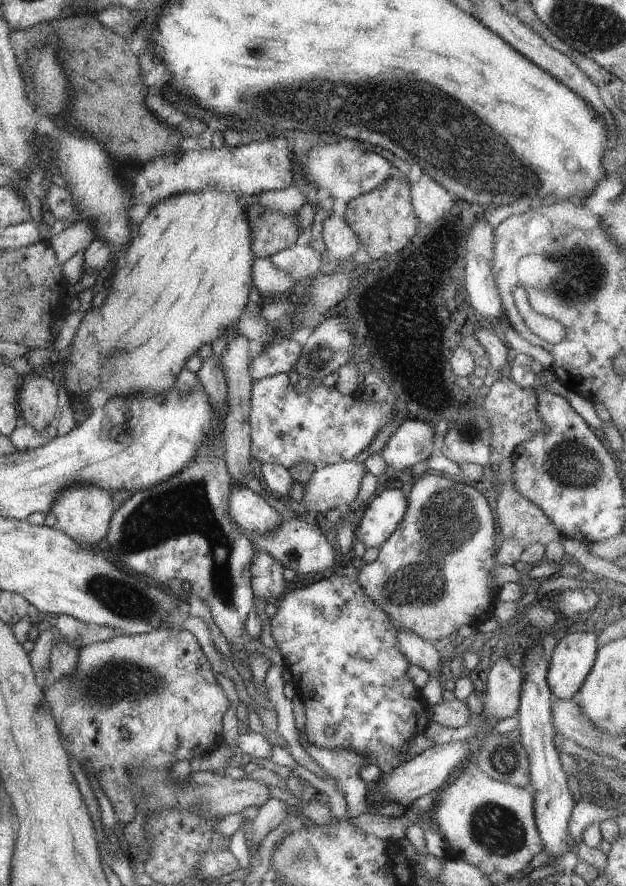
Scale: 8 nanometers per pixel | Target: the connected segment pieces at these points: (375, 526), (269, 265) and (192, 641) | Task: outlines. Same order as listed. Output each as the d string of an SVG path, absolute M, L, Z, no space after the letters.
M394 489L382 492L380 496L372 499L364 512L364 518L358 526L358 540L364 542L366 548L379 548L392 532L398 528L400 522L404 519L408 509L407 489Z
M256 258L251 278L253 286L258 288L260 293L268 292L277 298L291 297L292 288L296 281L292 275L276 267L270 258Z
M153 629L150 633L143 633L142 635L117 635L106 642L96 642L82 646L79 650L78 665L76 671L70 677L59 676L57 682L50 687L44 689L45 698L48 705L51 707L52 717L56 722L59 734L61 735L61 742L64 748L68 749L70 754L79 761L86 776L91 779L90 774L87 773L86 767L92 768L96 778L98 778L106 796L112 803L117 822L121 825L132 822L137 816L133 808L133 799L131 798L131 778L132 772L138 767L173 767L180 760L188 760L191 762L194 758L210 752L210 750L220 746L223 739L223 716L231 706L227 694L218 685L214 672L204 655L204 652L199 646L198 640L187 631L178 631L175 629Z

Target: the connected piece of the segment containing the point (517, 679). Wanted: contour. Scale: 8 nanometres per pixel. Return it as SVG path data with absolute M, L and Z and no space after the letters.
M501 657L491 665L487 672L486 700L482 712L490 727L493 718L501 721L518 714L522 682L522 665L512 666L510 657Z

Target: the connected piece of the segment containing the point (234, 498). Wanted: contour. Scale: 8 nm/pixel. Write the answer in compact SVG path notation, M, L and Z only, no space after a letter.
M231 484L228 515L238 527L248 533L266 534L275 532L290 518L284 518L258 493L247 486Z

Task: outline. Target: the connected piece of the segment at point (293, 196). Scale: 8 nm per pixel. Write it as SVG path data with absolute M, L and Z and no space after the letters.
M298 184L278 191L267 191L260 196L258 206L286 215L296 215L306 202L307 195L303 191Z

